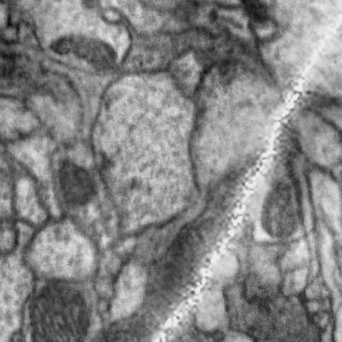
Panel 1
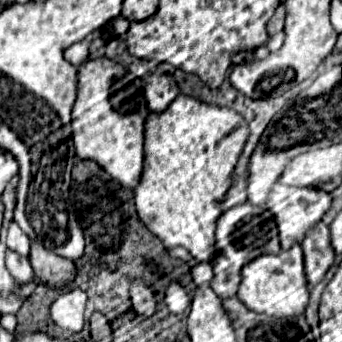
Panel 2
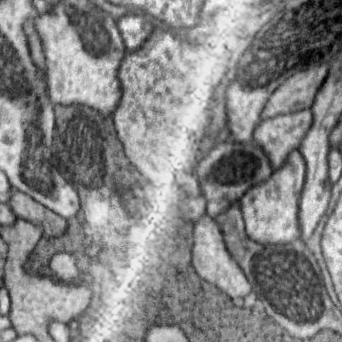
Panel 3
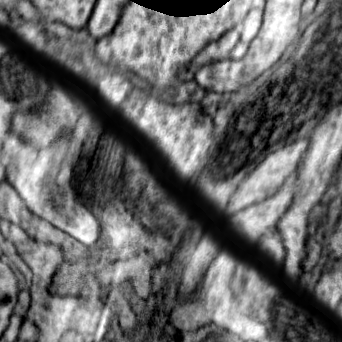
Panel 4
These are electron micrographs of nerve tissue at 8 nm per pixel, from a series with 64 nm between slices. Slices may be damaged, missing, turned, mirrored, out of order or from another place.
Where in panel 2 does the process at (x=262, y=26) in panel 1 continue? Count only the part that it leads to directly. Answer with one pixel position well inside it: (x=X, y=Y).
(x=78, y=54)

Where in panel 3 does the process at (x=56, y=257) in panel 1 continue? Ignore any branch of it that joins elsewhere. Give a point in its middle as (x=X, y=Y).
(x=271, y=210)

